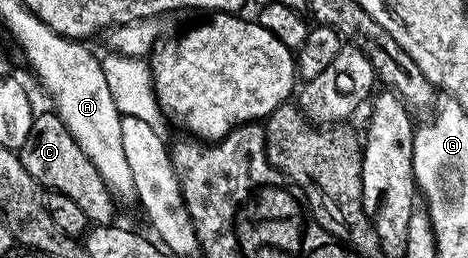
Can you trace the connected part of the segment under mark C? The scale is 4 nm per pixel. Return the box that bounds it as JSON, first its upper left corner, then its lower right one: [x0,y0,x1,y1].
[17,110,116,225]

